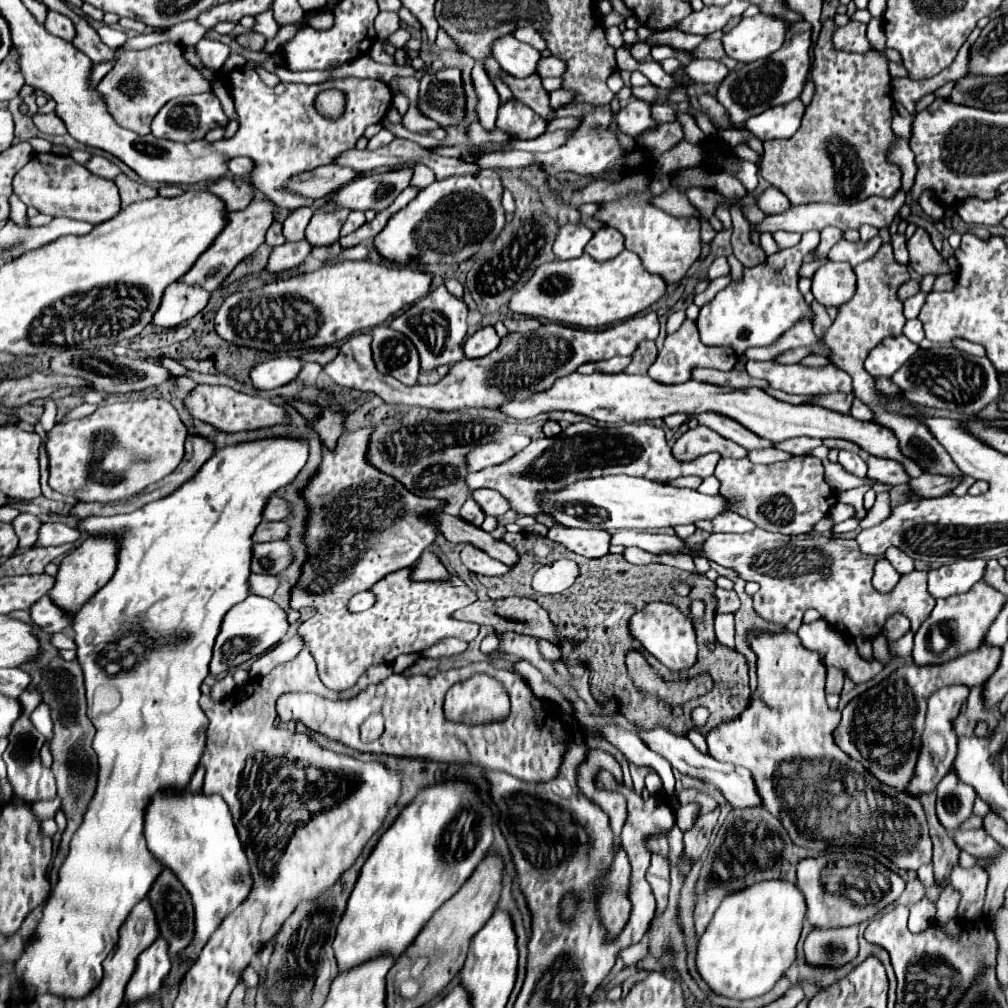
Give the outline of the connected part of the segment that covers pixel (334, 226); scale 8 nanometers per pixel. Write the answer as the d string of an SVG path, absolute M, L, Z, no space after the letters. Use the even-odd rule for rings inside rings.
M341 209L339 211L315 211L309 225L307 225L307 231L305 231L305 237L311 245L319 247L319 245L329 245L333 241L339 239L339 231L341 231L341 225L345 223L347 215L351 211L347 209Z

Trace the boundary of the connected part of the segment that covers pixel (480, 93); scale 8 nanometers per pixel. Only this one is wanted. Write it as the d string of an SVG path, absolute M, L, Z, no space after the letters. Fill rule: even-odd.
M475 63L473 71L471 71L471 79L473 79L475 95L477 95L477 105L475 105L477 117L487 131L493 131L495 121L497 121L497 111L501 105L499 93L495 89L493 81L489 79L489 75L483 71L481 63Z

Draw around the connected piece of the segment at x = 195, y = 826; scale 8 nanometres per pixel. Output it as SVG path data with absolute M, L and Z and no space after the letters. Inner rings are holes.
M189 787L187 791L175 791L175 795L155 795L155 799L151 799L147 805L145 839L149 851L169 867L189 891L195 909L193 943L179 953L165 979L165 987L175 987L191 965L191 953L205 945L219 923L247 897L253 883L249 861L243 843L239 843L225 799L221 795L193 793Z

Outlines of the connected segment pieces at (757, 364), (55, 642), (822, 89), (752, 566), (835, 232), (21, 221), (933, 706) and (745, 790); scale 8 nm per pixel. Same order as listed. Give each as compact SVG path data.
M749 361L747 373L769 381L773 389L781 389L785 393L801 393L801 395L825 395L825 393L853 393L851 375L843 369L829 367L803 367L803 365L779 365L767 361Z
M55 633L51 635L51 645L57 649L76 649L73 638L65 635L65 633Z
M825 21L815 47L815 63L811 79L815 81L815 95L803 113L799 131L789 139L773 139L763 143L765 155L761 165L763 179L783 191L793 205L827 201L827 203L857 203L867 199L867 195L887 197L901 189L901 169L887 159L897 135L891 129L893 121L893 99L891 99L891 75L887 61L877 53L867 55L837 51L831 43L831 33L835 29L833 21Z
M755 529L751 533L713 533L699 555L731 567L745 581L757 581L761 591L753 595L753 609L767 623L775 623L785 631L797 631L805 609L817 609L821 619L837 631L851 637L873 639L881 635L883 625L895 613L903 613L911 621L915 633L935 607L935 599L927 591L927 571L911 571L901 575L891 593L879 593L871 585L873 565L883 555L865 555L853 539L825 535L775 535Z
M825 227L825 229L821 231L821 243L819 243L819 247L815 249L817 259L825 259L825 257L829 255L831 247L833 247L835 243L839 243L841 239L843 239L843 231L839 231L837 227Z
M11 195L9 203L11 203L11 215L9 215L9 219L13 219L17 225L29 227L29 223L27 223L27 207L19 201L19 197Z
M943 687L939 689L935 695L931 695L929 699L929 711L927 711L927 723L925 723L925 731L923 731L923 745L921 745L921 755L919 755L919 763L915 767L915 777L909 783L907 791L915 797L919 797L921 793L931 793L937 783L947 775L947 771L951 769L953 761L955 761L955 719L961 711L961 705L967 701L969 697L969 687Z
M667 729L639 731L639 737L641 737L651 749L655 749L659 755L663 755L663 757L671 763L673 769L679 769L679 773L715 785L715 787L725 795L725 799L731 803L731 807L737 807L737 805L761 805L761 799L759 799L759 795L757 795L757 791L755 791L755 783L753 783L753 779L751 779L751 773L749 773L745 767L729 765L729 763L721 763L721 761L717 761L717 759L711 759L707 753L703 753L703 751L699 751L695 745L691 745L691 741L689 741L687 737L675 735L675 733L667 731Z

